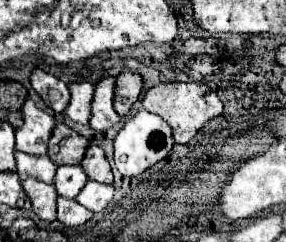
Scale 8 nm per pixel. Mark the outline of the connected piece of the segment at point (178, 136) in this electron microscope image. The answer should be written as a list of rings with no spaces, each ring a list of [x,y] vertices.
[[[160,83],[144,95],[142,105],[146,111],[160,115],[172,127],[176,143],[188,143],[188,137],[194,137],[208,121],[222,115],[222,101],[202,83]]]

